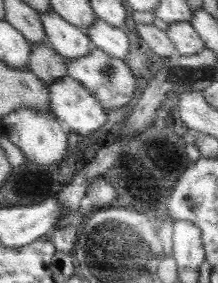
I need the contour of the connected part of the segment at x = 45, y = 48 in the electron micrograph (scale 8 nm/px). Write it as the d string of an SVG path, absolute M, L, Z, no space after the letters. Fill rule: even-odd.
M32 43L32 56L28 69L48 85L68 75L66 58L49 43Z

